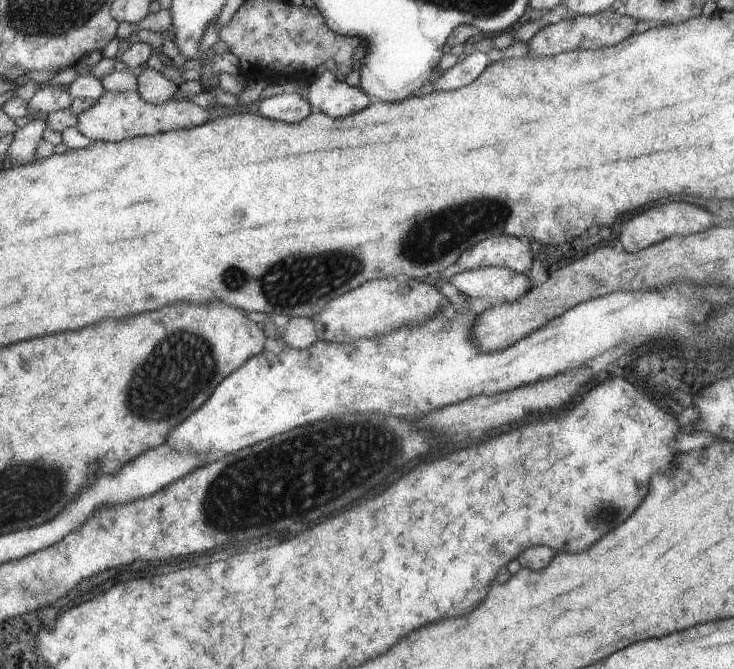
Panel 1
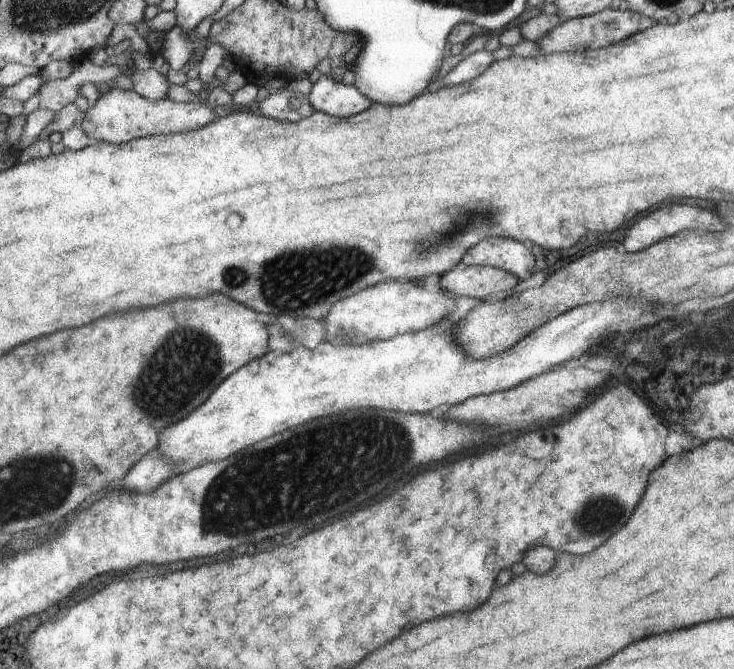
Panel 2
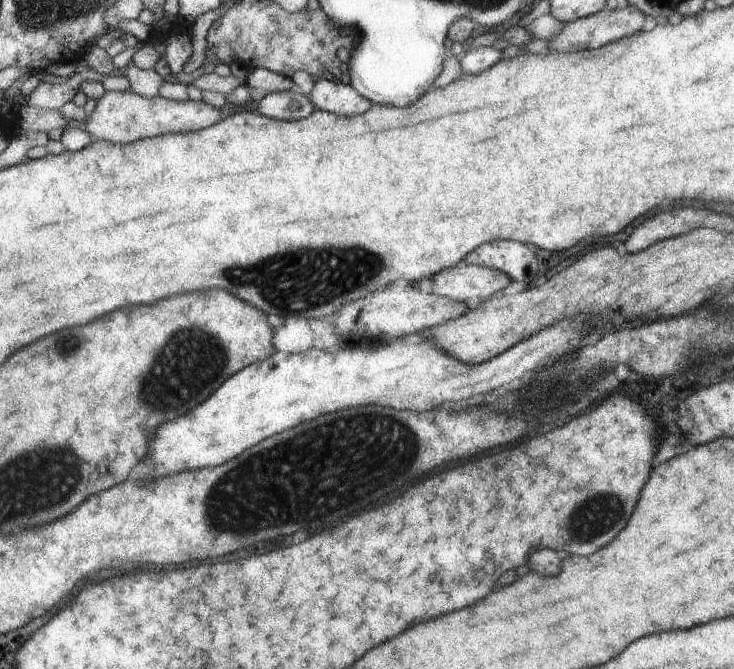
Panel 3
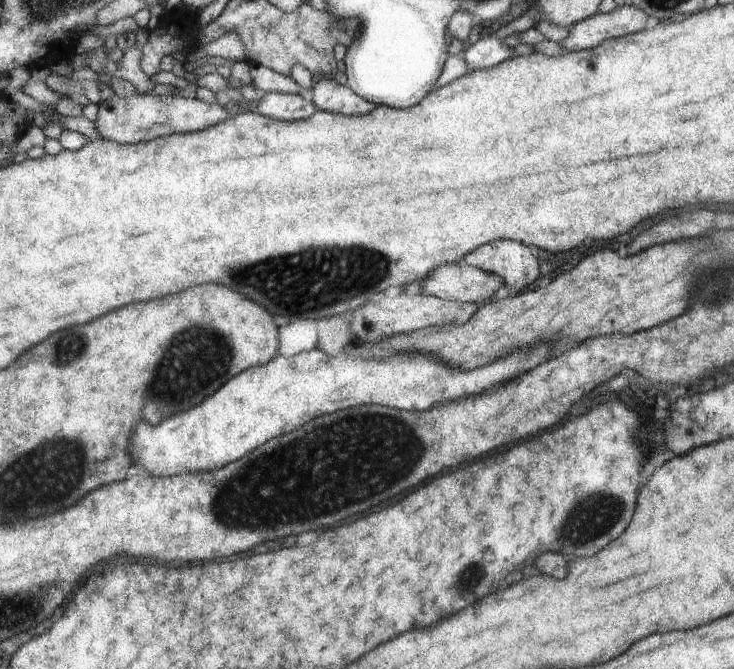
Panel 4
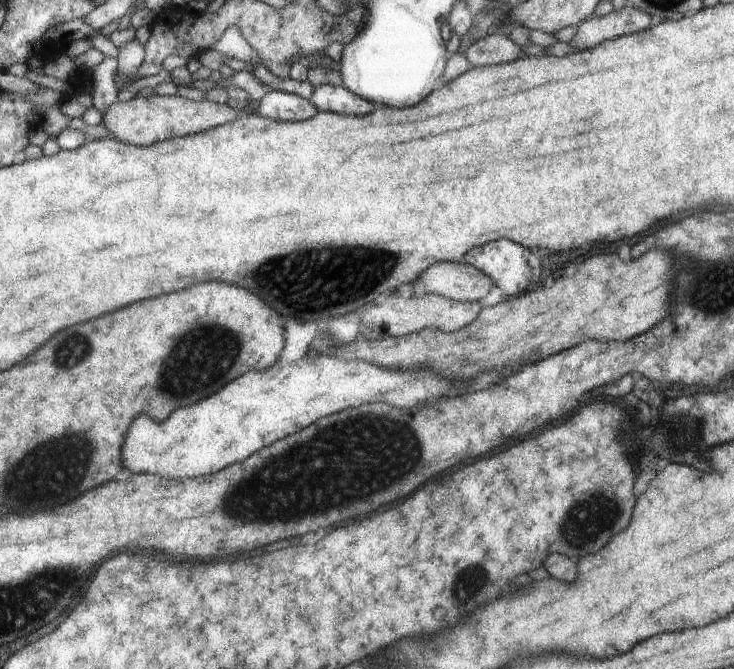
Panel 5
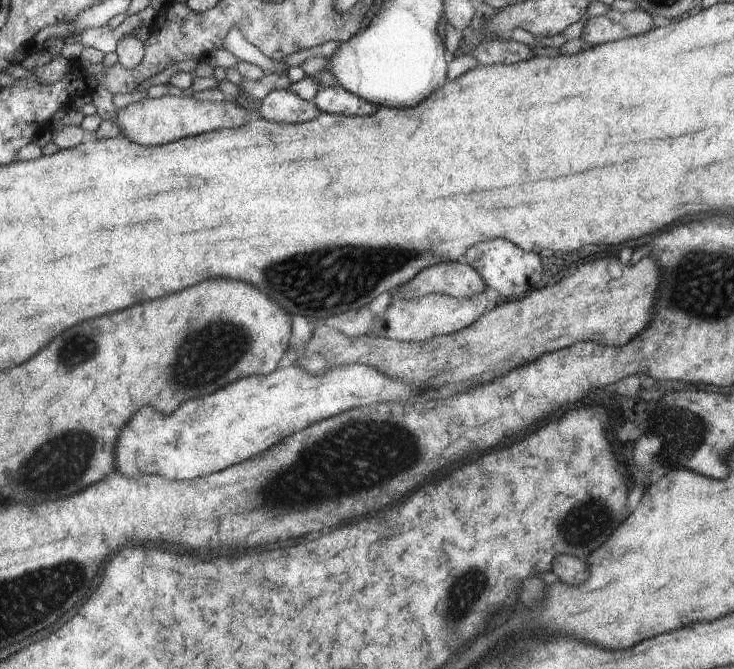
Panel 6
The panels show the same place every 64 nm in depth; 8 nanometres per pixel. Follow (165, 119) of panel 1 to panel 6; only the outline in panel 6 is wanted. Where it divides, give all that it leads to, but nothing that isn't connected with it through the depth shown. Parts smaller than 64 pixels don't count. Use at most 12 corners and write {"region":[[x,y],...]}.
{"region":[[162,95],[119,109],[143,146],[241,124],[245,108]]}

